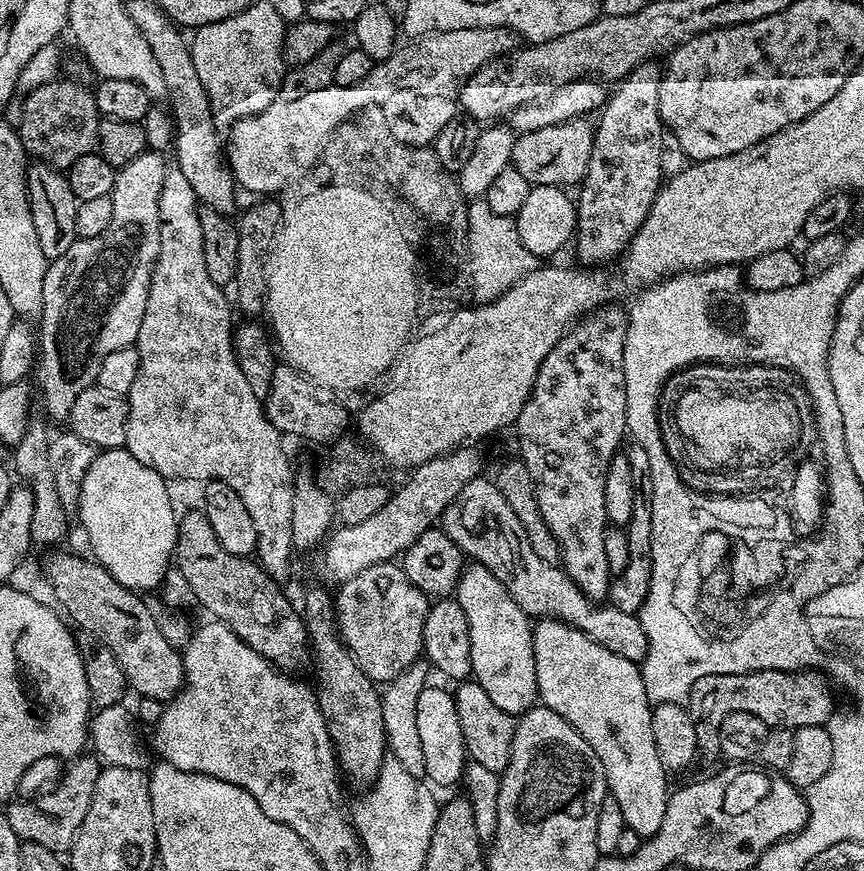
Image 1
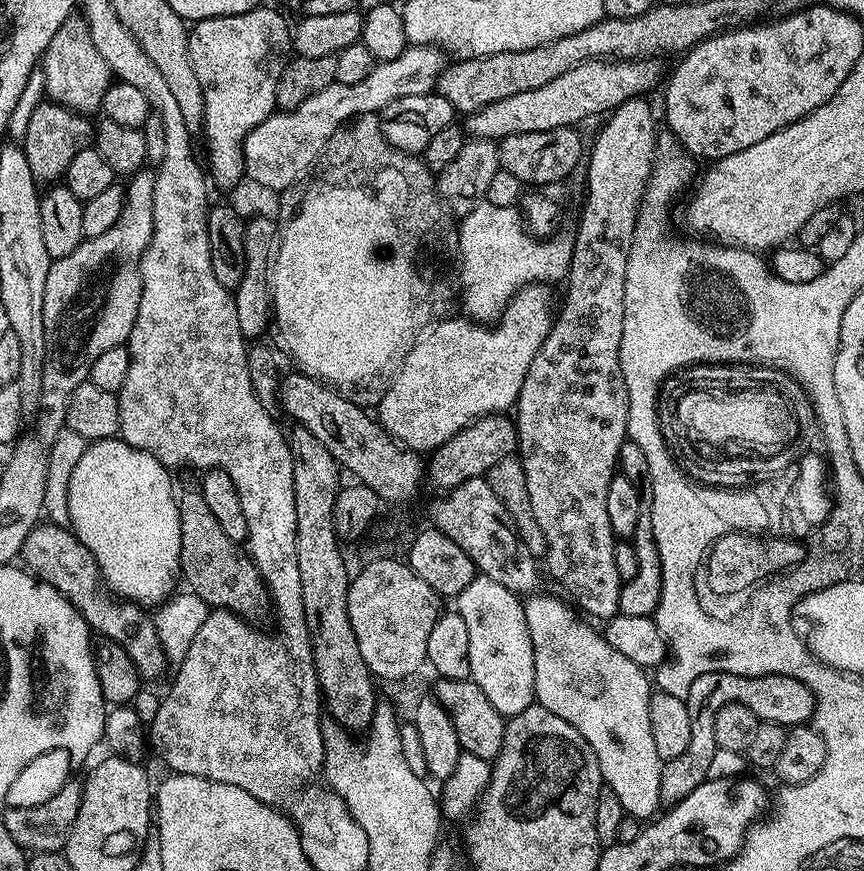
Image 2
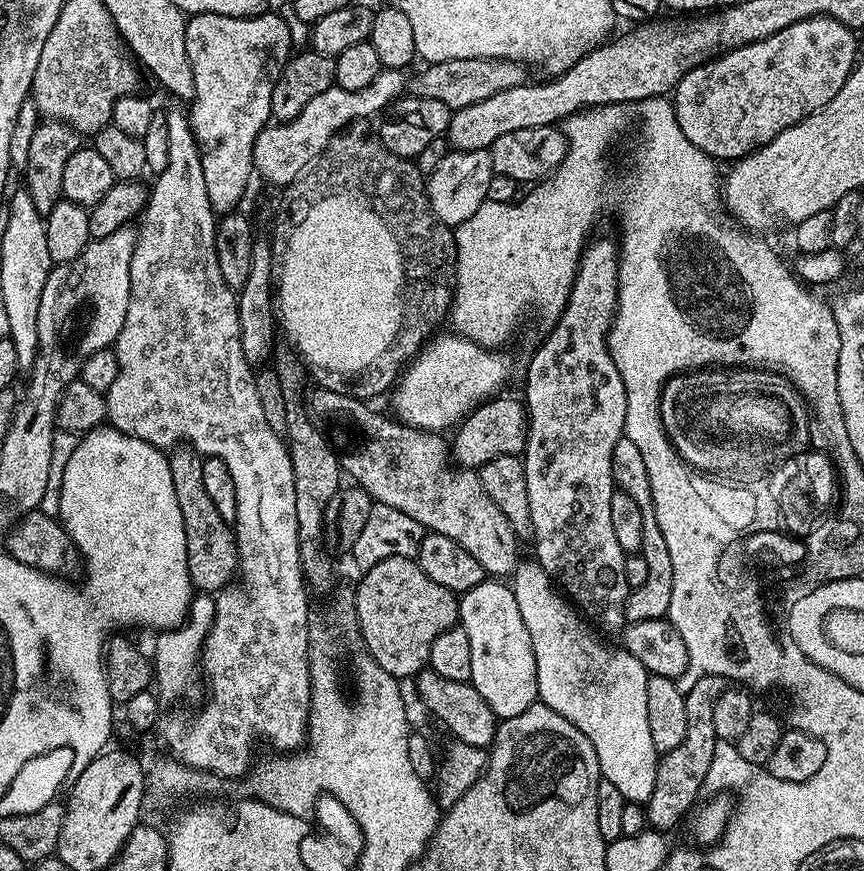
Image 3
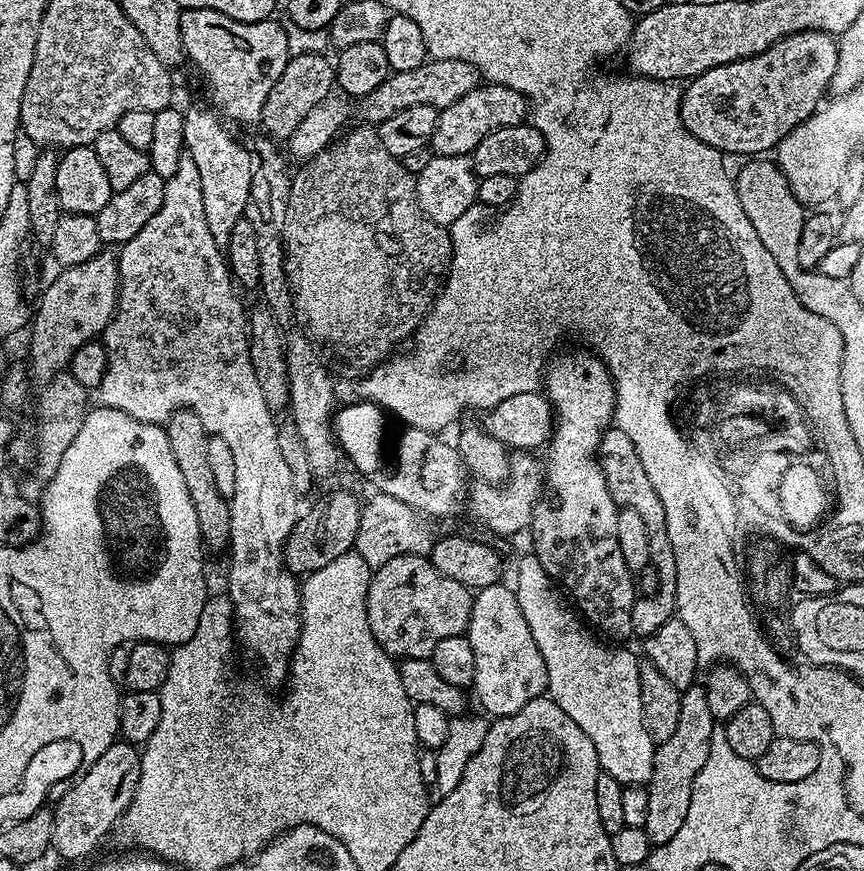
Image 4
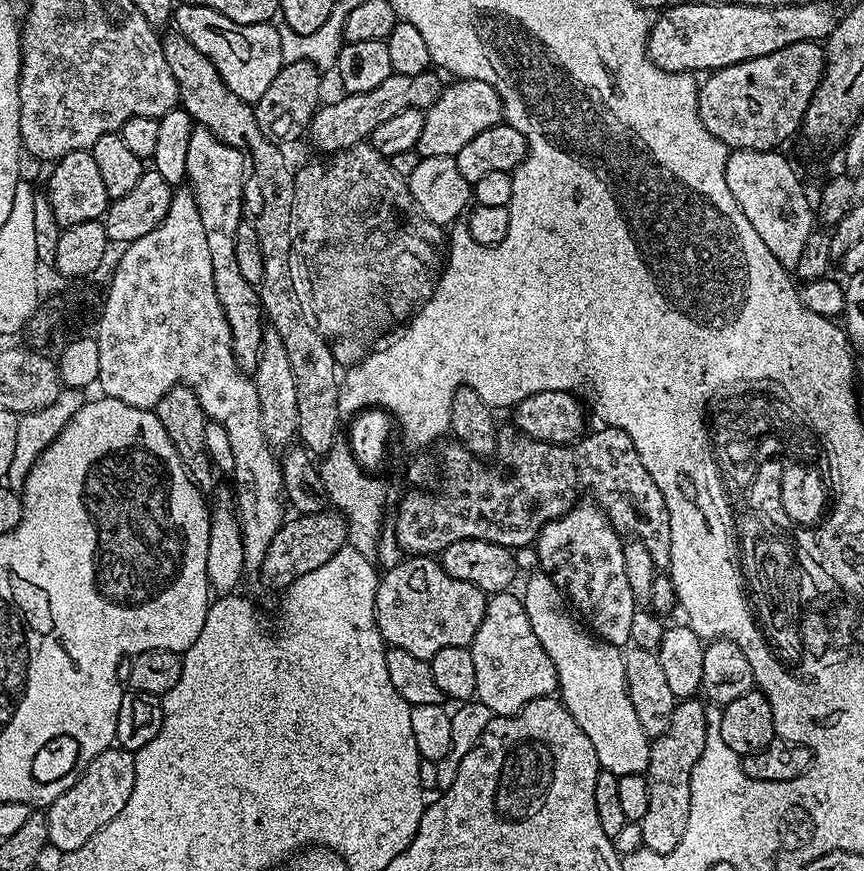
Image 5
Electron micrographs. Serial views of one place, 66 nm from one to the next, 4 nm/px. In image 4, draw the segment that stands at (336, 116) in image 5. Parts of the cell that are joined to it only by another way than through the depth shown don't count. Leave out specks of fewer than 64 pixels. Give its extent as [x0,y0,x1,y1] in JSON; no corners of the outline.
[359,59,482,126]

